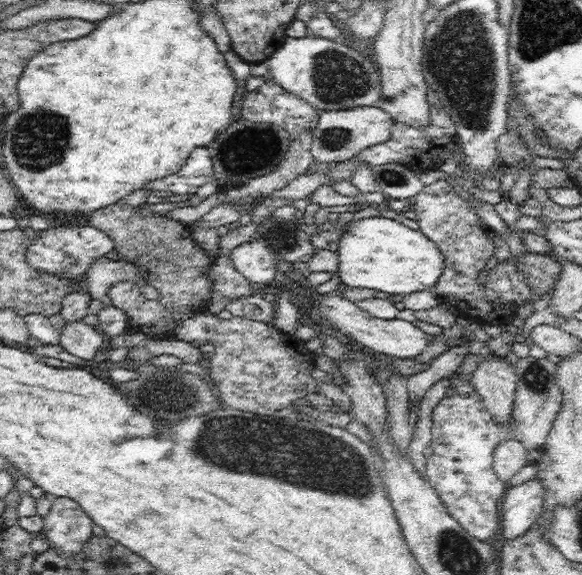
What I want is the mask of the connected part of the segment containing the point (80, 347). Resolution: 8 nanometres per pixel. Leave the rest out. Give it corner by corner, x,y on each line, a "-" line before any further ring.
81,319
60,327
59,345
74,357
79,357
87,362
94,361
95,356
104,347
106,338
100,333
100,330
94,329
95,327
82,322

